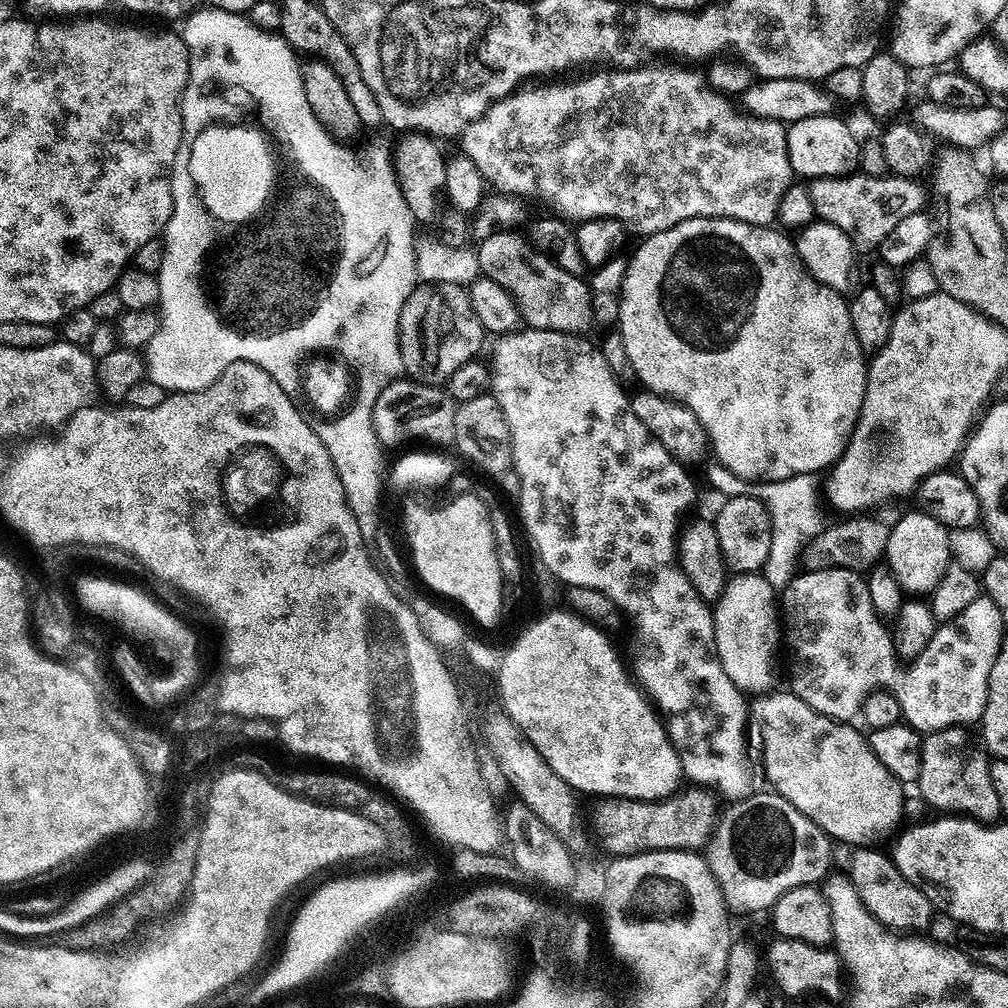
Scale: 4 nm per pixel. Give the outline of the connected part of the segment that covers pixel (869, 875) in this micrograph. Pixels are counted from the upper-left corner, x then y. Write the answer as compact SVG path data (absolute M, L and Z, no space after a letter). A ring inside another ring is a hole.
M860 846L853 852L848 870L849 880L858 890L863 904L879 921L899 932L924 928L929 924L934 913L932 902L920 888L902 875L885 851L882 853L872 849L872 846Z

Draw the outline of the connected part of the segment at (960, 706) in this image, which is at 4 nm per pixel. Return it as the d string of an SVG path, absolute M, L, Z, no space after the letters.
M830 567L816 570L816 608L812 604L804 604L808 612L804 612L804 636L796 636L800 644L792 644L786 649L788 655L788 676L792 679L791 692L802 702L806 702L814 710L826 714L835 720L845 722L853 719L852 715L861 711L864 699L870 692L887 690L895 696L900 704L901 717L921 734L937 732L943 728L972 726L979 721L986 710L990 670L998 658L1000 644L1006 638L1006 621L998 614L998 606L989 596L981 595L962 610L950 622L937 627L934 638L910 663L903 672L901 661L896 655L896 647L892 644L892 633L889 625L874 610L870 602L870 590L867 579L859 571L844 567Z

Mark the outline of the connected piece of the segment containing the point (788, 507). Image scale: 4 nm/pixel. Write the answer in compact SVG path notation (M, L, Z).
M712 460L706 474L711 486L720 490L724 496L752 495L767 507L771 518L770 554L762 569L762 575L775 590L782 590L795 575L793 569L798 564L803 548L824 527L820 518L818 498L820 499L820 482L813 474L792 475L786 479L748 481L734 475L728 468Z

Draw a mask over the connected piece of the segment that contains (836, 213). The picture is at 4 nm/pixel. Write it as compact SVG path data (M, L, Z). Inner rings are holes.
M849 174L847 176L817 176L807 185L807 189L810 194L810 202L814 202L816 215L823 223L838 226L838 230L842 230L847 236L852 237L852 243L856 245L857 249L872 248L872 250L876 250L886 238L886 234L890 234L890 230L894 230L894 226L898 226L898 222L902 222L902 218L906 218L906 214L914 214L925 207L924 192L926 196L926 188L925 185L923 188L919 184L920 182L916 178L891 174L880 177Z

